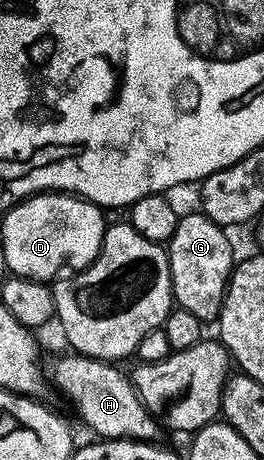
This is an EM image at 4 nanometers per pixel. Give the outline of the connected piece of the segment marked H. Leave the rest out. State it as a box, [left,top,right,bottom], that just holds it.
[49,354,160,442]

